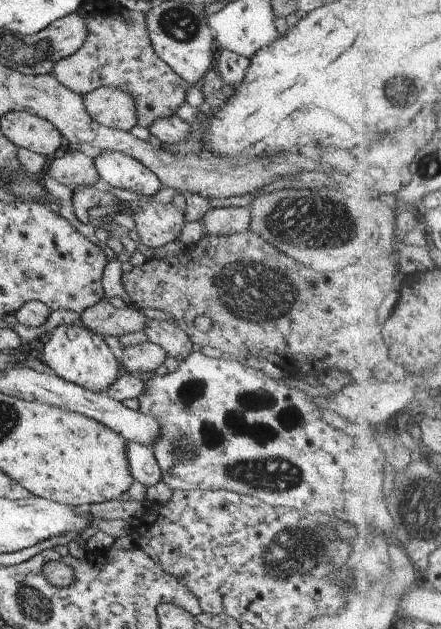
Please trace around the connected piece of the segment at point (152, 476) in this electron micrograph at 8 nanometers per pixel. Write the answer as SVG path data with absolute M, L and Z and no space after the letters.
M125 441L125 447L129 471L134 481L148 488L161 480L161 470L158 470L158 463L150 448L128 441Z

